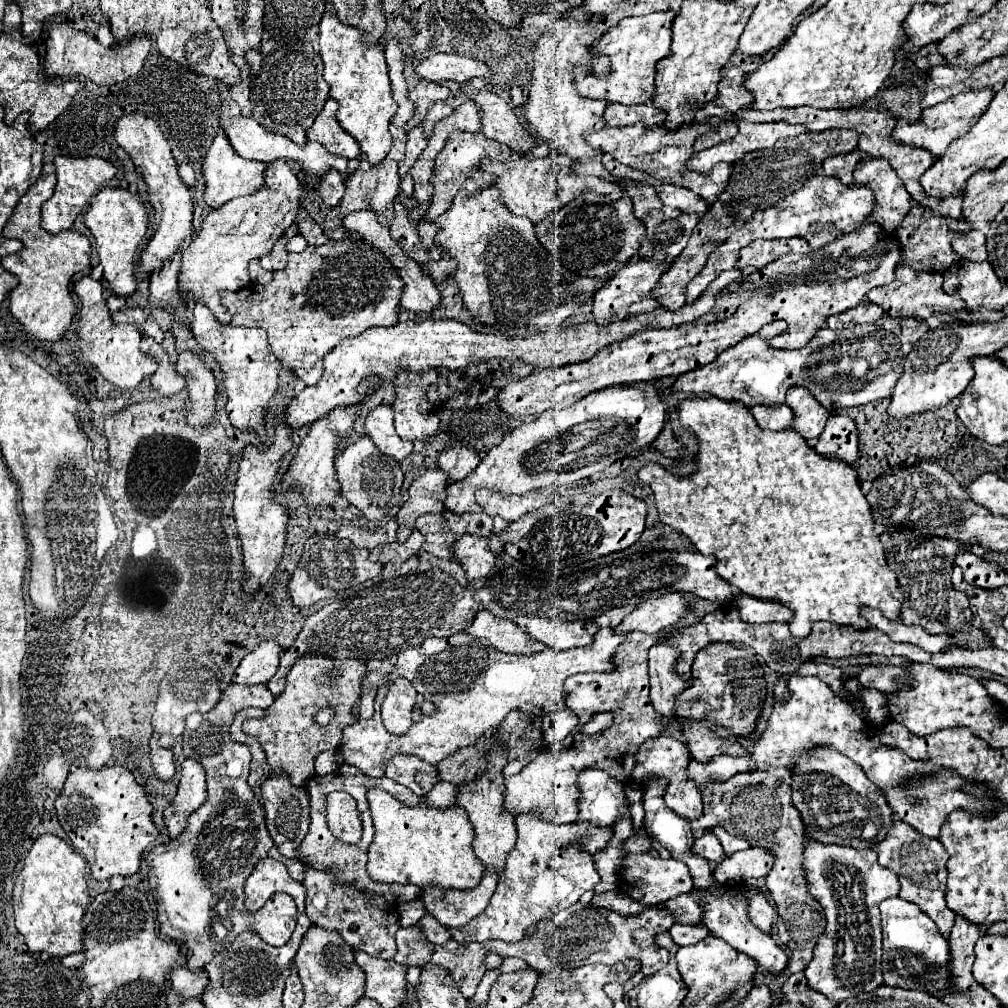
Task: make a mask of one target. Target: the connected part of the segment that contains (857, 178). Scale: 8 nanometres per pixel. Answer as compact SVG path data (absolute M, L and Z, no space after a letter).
M866 155L854 169L852 183L866 183L876 195L876 211L866 221L880 223L886 231L894 231L910 209L910 195L888 159Z

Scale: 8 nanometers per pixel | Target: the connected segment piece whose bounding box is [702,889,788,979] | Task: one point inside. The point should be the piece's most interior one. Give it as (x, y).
(726, 916)

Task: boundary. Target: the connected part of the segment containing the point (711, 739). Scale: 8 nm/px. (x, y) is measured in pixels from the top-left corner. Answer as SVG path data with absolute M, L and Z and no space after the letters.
M690 725L688 729L684 729L684 737L690 749L690 755L696 761L708 761L712 755L742 755L744 749L738 741L728 741L728 739L720 739L716 737L710 729L702 727L702 725Z

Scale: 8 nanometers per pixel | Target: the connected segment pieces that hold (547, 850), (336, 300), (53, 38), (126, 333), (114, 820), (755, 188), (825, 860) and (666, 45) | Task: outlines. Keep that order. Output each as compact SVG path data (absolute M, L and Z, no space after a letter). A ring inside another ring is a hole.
M534 815L516 817L516 827L518 827L516 847L508 853L506 869L500 873L500 881L498 881L496 893L492 895L486 911L482 911L476 919L472 919L472 923L466 923L464 927L448 929L448 931L452 931L452 939L456 939L458 943L492 941L492 939L500 939L500 941L506 941L506 943L520 941L520 939L524 939L524 931L526 931L528 925L538 923L548 913L554 913L554 911L560 911L564 907L574 905L584 891L590 891L590 889L594 889L600 883L600 875L598 875L596 865L594 865L594 855L608 847L608 841L612 839L612 831L592 831L592 827L584 827L584 823L580 823L580 825L578 823L556 825L556 823L548 823L544 819L538 819ZM570 841L582 841L584 843L584 853L562 851L564 843L570 843ZM546 863L550 867L548 881L544 877Z
M340 239L340 241L328 241L326 245L320 245L320 247L308 247L304 253L288 253L288 267L274 273L274 279L266 285L248 285L240 291L234 291L234 293L224 293L222 295L222 303L224 307L230 311L232 315L232 325L242 325L242 327L262 327L266 333L268 333L268 343L272 347L272 353L282 361L284 367L288 367L294 375L298 375L306 385L316 385L320 381L320 375L322 375L322 359L324 355L336 347L342 339L346 337L356 337L360 335L362 331L370 329L370 327L390 327L390 325L396 325L398 323L398 311L400 311L400 297L404 293L404 281L400 279L398 275L398 269L390 263L390 259L378 251L372 243L368 243L366 239Z
M50 23L46 73L58 77L78 75L98 85L112 85L138 75L148 51L150 51L150 39L146 35L136 35L126 39L124 43L114 43L112 47L104 47L92 31L78 31L68 23Z
M90 275L82 277L74 283L74 293L80 297L80 321L76 333L80 337L80 351L88 363L94 363L96 369L108 379L112 385L120 389L134 389L144 377L156 371L154 357L140 351L140 331L132 323L114 323L110 317L110 309L106 305L104 287L100 281L92 279Z
M104 765L98 771L80 767L70 773L62 793L56 797L56 813L72 845L86 857L96 881L138 873L144 849L160 835L152 821L152 803L146 791L120 765Z
M822 131L822 133L802 133L798 137L786 137L776 141L774 147L760 149L754 153L746 153L744 159L740 159L736 165L732 165L732 175L728 181L728 189L724 189L716 203L708 209L704 219L694 227L692 237L686 245L686 249L680 253L680 257L674 261L674 265L660 277L660 281L654 287L654 297L660 299L660 303L676 311L686 303L684 287L702 271L708 255L716 251L720 243L724 243L734 231L742 229L744 223L760 209L776 205L780 199L790 195L792 191L800 189L810 177L818 175L822 169L824 159L828 159L834 151L834 155L850 153L858 143L858 133L854 131Z
M812 839L804 841L804 869L810 893L820 901L828 921L826 931L816 943L814 959L804 969L808 987L836 1003L872 991L882 979L882 931L878 905L884 899L898 895L900 883L896 873L878 865L876 851L872 849L858 851L852 847L822 845Z
M664 11L664 13L634 17L626 21L626 27L610 29L600 41L594 43L594 49L610 55L612 73L606 79L596 79L590 77L586 71L580 71L580 75L576 75L576 89L580 91L580 95L588 99L604 99L610 103L624 103L624 105L652 101L656 91L654 87L656 61L670 55L672 19L674 19L674 11Z

